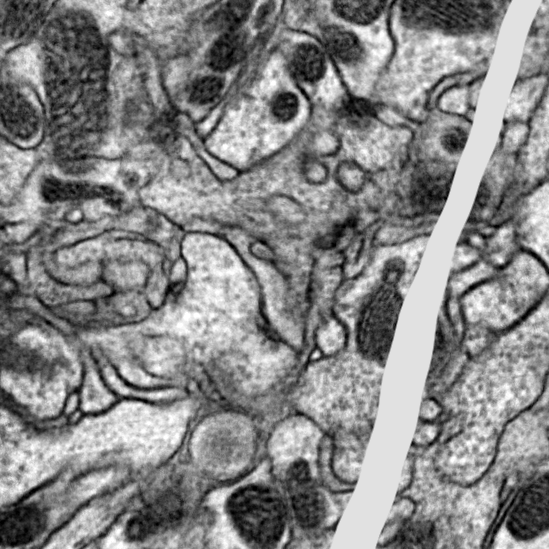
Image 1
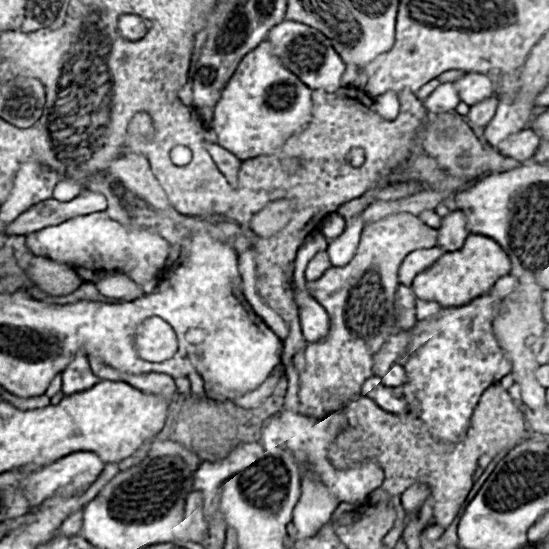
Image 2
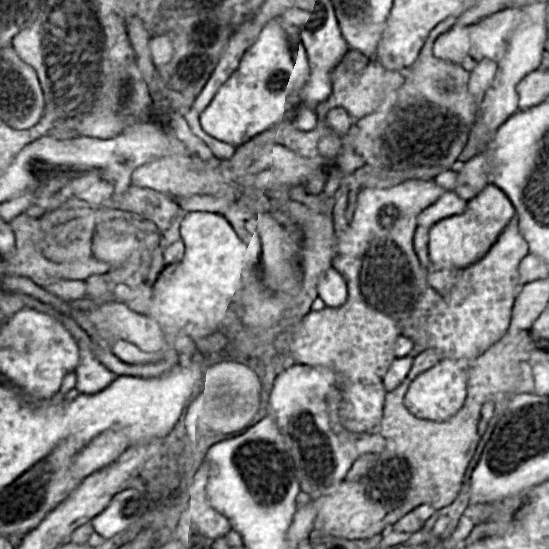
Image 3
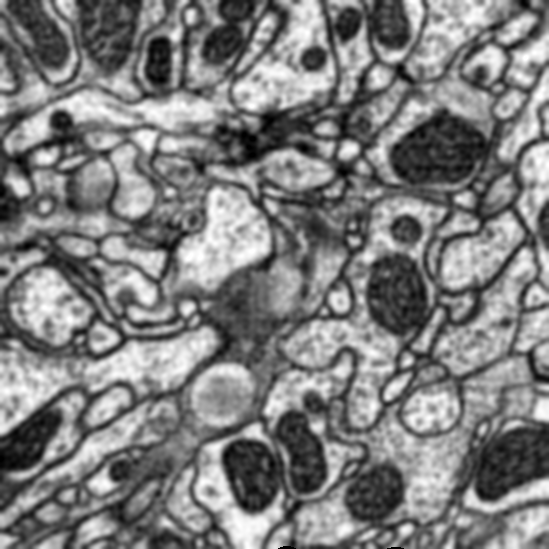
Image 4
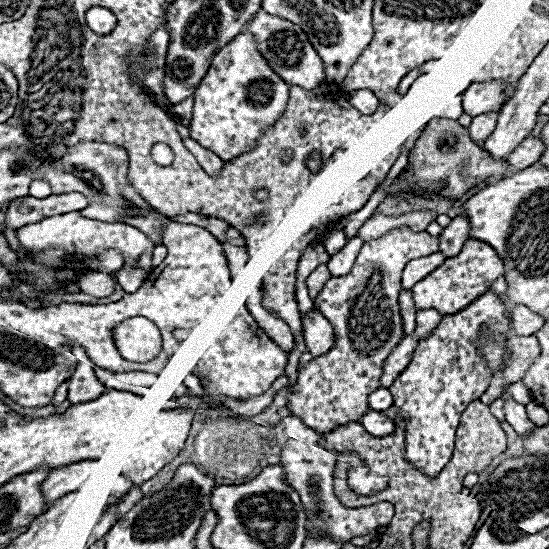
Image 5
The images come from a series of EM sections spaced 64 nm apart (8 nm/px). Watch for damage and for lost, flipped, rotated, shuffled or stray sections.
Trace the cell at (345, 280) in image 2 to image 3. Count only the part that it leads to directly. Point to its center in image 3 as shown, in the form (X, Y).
(385, 280)

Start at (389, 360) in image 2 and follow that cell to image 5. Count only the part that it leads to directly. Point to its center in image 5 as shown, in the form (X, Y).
(400, 357)

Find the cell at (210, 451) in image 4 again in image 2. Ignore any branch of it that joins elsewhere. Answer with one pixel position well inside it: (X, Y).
(262, 482)

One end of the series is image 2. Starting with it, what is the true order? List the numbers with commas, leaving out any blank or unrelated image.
2, 5, 1, 3, 4

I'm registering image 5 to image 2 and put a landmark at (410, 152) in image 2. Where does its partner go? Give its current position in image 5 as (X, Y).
(412, 163)

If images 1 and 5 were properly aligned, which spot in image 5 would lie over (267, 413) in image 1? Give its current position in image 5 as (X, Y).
(255, 412)

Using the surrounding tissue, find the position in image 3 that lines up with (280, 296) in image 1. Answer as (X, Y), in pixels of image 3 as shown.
(277, 245)

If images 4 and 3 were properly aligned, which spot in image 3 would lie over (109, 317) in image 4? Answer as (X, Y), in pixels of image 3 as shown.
(100, 357)

